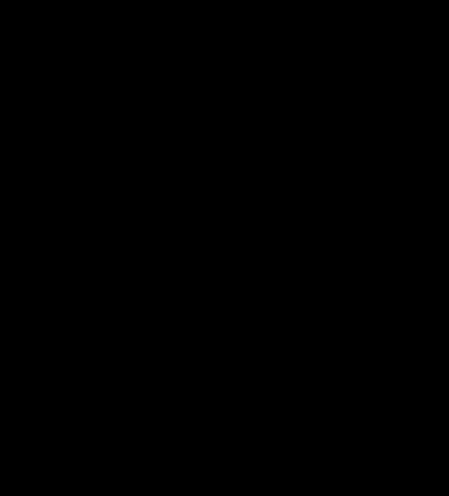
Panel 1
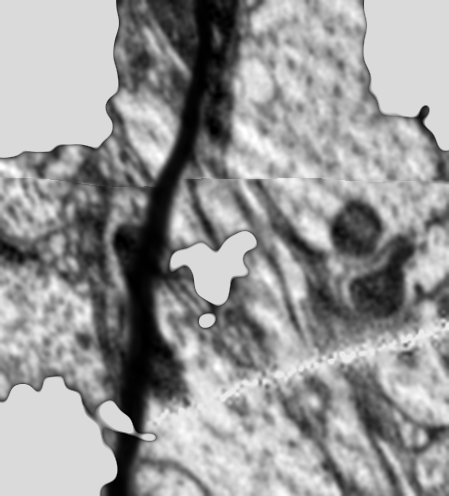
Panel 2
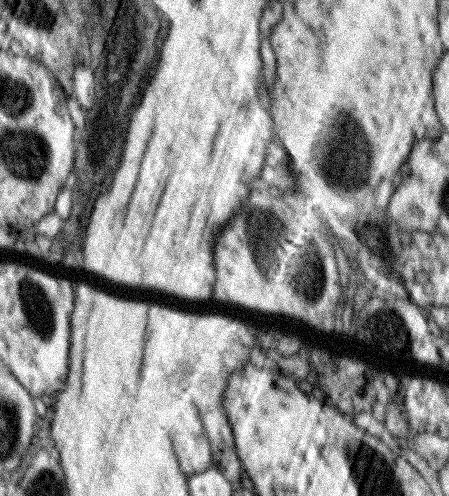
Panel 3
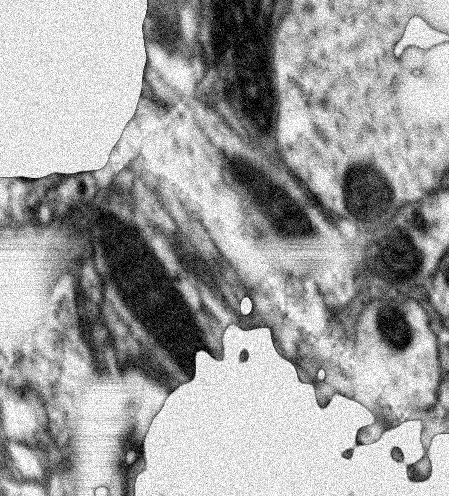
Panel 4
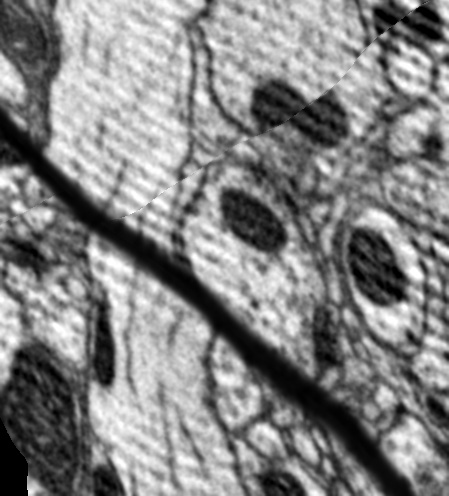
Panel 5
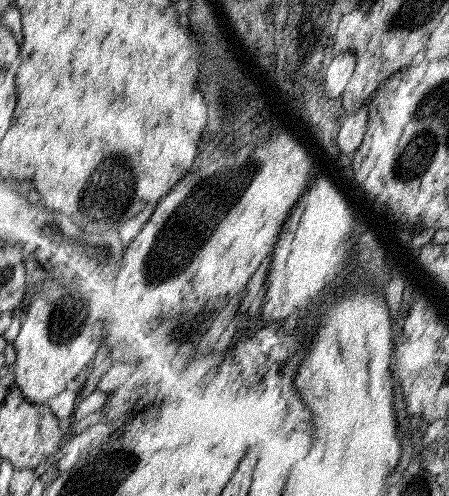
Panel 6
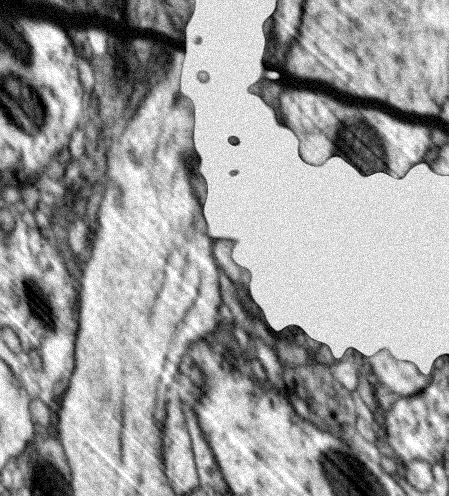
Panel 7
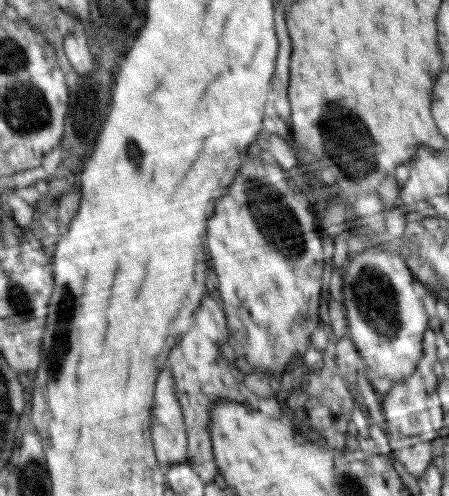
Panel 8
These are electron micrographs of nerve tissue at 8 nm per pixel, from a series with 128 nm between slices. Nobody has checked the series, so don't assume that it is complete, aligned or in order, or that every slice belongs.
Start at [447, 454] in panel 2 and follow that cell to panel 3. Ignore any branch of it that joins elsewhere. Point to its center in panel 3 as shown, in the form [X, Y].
[435, 399]

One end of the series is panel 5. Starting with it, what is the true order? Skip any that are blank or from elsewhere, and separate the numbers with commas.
5, 8, 3, 7, 6, 4, 2

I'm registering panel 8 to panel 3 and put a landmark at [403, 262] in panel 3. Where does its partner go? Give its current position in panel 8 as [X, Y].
[415, 258]

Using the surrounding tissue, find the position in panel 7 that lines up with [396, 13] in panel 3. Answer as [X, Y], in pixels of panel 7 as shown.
[400, 43]

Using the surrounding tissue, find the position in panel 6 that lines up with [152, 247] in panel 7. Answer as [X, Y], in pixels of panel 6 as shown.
[325, 251]

